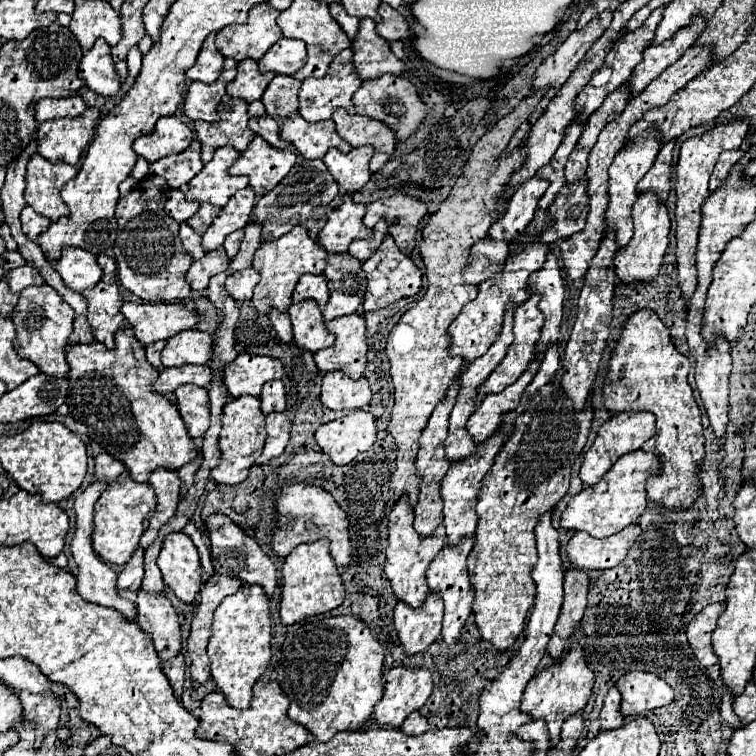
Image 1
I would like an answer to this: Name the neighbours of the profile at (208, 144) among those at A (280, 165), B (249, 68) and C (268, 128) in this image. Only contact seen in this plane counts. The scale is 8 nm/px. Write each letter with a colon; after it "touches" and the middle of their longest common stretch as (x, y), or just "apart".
A: touches (248, 144)
B: touches (238, 97)
C: touches (249, 127)

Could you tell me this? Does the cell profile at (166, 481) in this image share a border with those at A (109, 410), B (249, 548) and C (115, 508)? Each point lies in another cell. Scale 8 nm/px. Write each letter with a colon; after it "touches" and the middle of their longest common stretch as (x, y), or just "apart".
A: touches (162, 467)
B: apart
C: touches (153, 513)

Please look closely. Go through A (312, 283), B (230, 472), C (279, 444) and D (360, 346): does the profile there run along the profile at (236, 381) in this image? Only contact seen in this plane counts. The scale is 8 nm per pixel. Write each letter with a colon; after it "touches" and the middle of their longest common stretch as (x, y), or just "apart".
A: apart
B: touches (245, 394)
C: apart
D: apart

